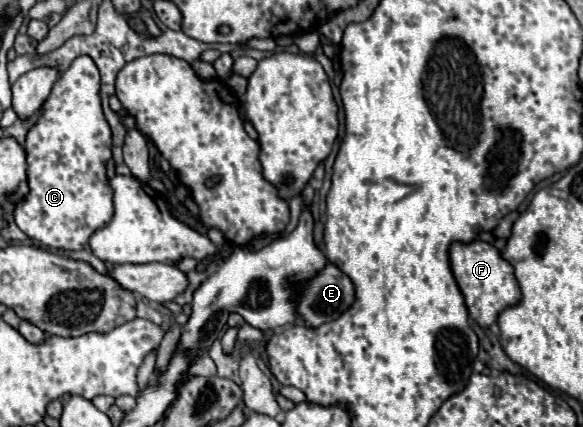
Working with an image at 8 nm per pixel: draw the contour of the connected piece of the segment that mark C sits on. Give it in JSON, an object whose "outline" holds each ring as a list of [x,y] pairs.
{"outline":[[[78,57],[56,81],[42,107],[38,123],[28,131],[30,193],[16,203],[18,227],[54,249],[82,249],[90,235],[104,227],[114,213],[106,161],[112,157],[112,135],[100,105],[100,73],[90,57]]]}

